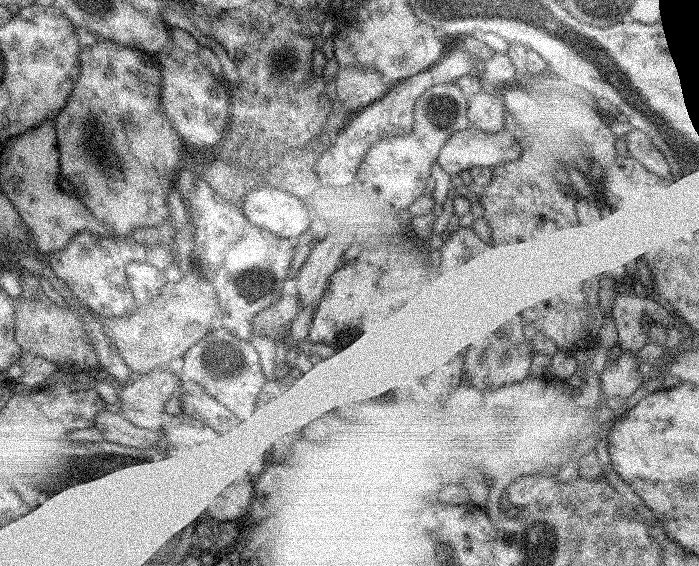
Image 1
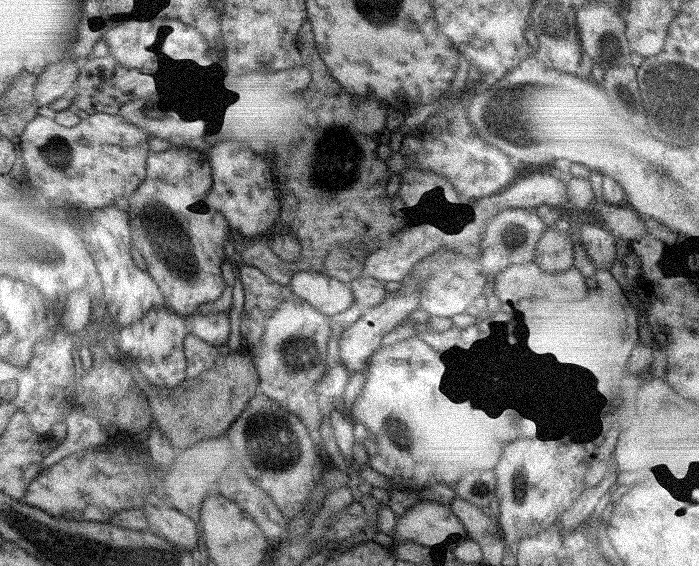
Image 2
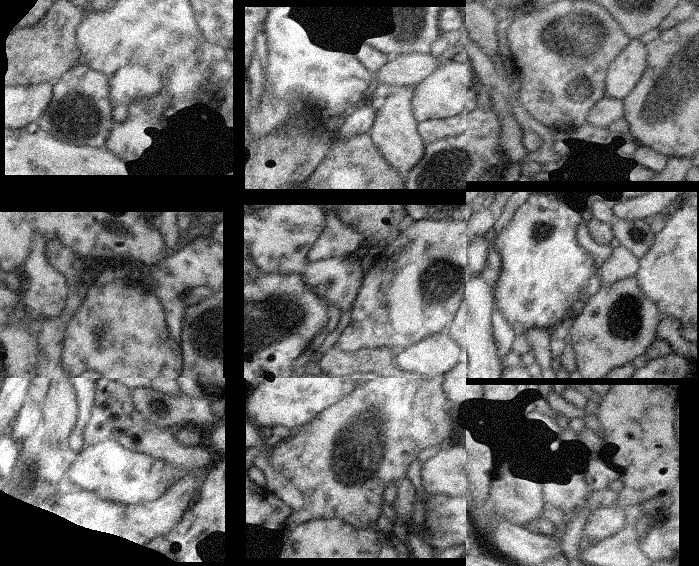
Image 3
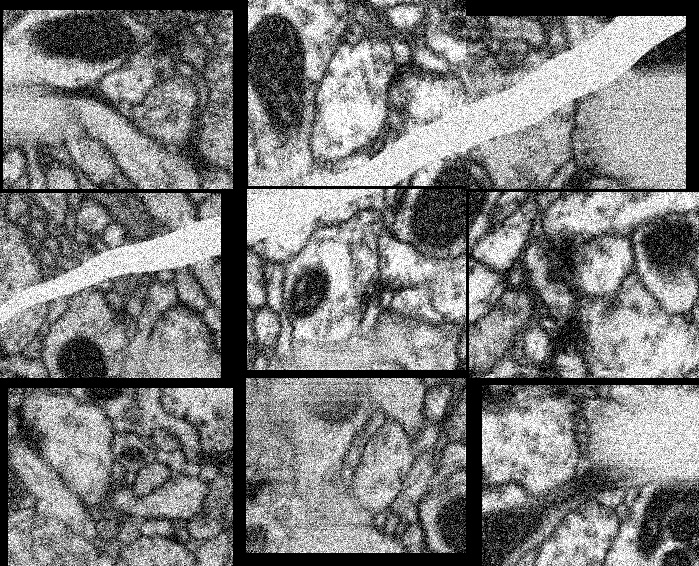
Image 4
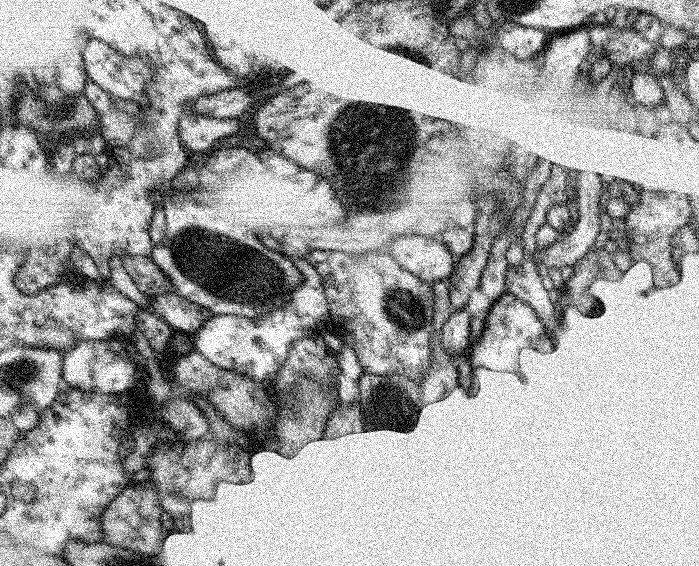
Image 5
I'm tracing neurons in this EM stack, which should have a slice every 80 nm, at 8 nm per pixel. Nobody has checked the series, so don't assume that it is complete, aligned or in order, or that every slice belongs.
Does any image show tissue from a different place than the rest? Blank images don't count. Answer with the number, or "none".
none

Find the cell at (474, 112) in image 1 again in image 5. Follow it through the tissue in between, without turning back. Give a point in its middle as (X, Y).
(569, 250)

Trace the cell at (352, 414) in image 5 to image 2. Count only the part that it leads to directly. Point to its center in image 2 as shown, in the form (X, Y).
(196, 470)

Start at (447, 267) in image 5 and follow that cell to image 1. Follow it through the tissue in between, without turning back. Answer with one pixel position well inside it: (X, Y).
(270, 208)

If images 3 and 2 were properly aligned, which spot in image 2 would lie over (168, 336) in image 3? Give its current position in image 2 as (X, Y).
(121, 190)

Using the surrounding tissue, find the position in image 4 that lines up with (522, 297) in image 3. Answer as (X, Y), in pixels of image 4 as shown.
(189, 334)

